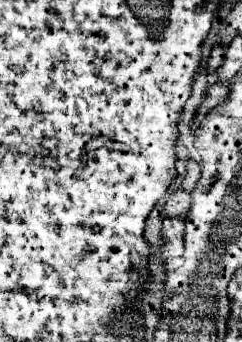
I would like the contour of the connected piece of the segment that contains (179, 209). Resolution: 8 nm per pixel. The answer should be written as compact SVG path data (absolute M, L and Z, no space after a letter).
M180 188L174 194L170 194L170 198L164 206L164 214L166 216L182 216L190 210L190 204L192 204L192 196Z

